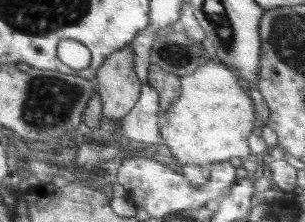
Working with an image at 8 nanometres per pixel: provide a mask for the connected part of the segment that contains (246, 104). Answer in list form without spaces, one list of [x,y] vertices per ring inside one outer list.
[[[207,62],[196,68],[191,74],[180,78],[181,92],[174,104],[170,105],[168,113],[162,119],[162,136],[165,141],[165,153],[182,166],[185,164],[206,165],[229,161],[230,158],[244,158],[251,153],[248,148],[248,136],[254,130],[254,110],[252,100],[246,96],[236,74],[223,63]]]

